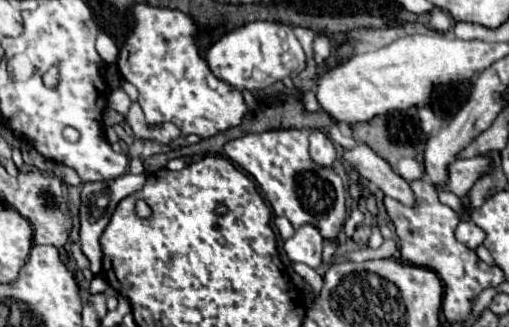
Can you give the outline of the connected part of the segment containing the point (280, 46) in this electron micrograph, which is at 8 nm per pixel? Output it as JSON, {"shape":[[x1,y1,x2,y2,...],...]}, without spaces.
{"shape":[[254,21,224,35,206,51,206,63,220,79,226,79,236,89,264,89,288,77,292,71,306,67,306,55,298,43,294,29,278,22]]}

